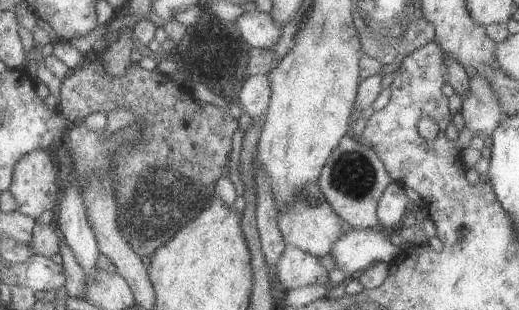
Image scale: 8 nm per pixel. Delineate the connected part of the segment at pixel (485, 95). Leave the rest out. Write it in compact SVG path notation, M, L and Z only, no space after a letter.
M482 77L468 78L468 83L471 92L462 99L459 112L463 118L463 126L474 135L492 132L502 118L499 100Z

